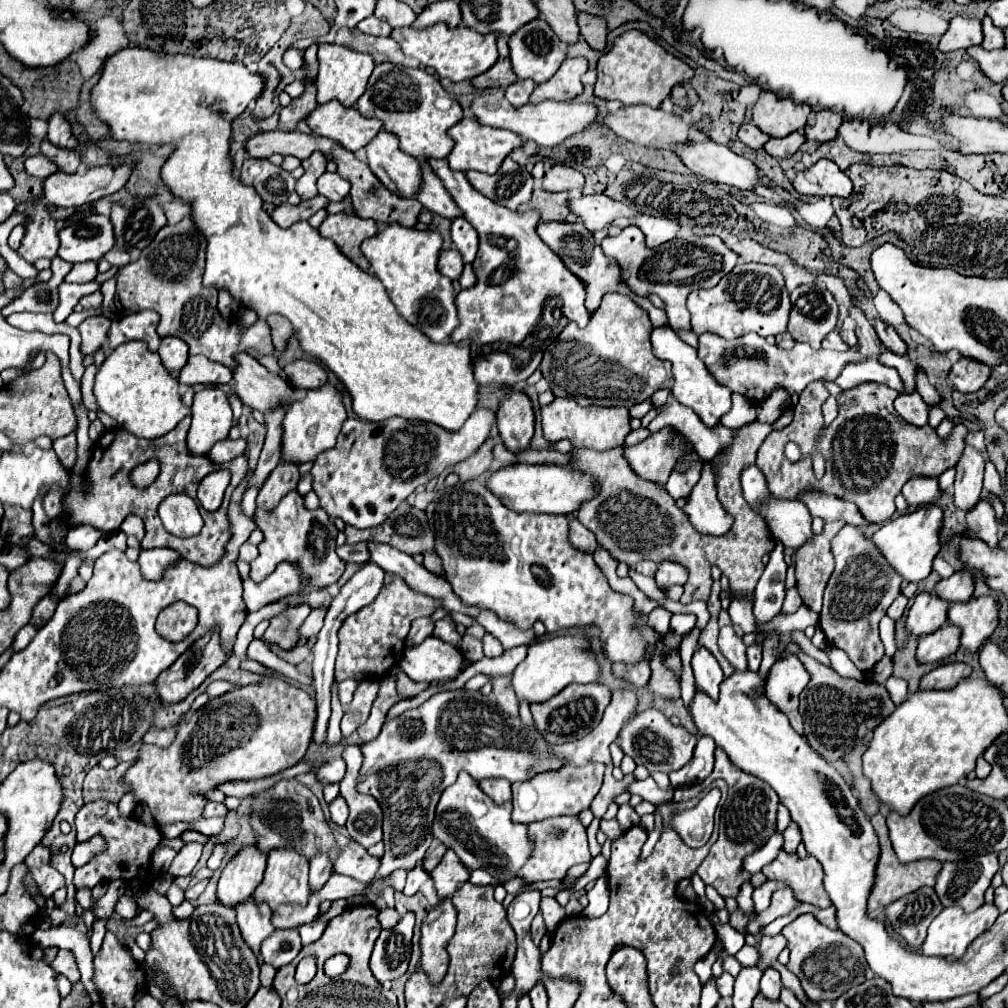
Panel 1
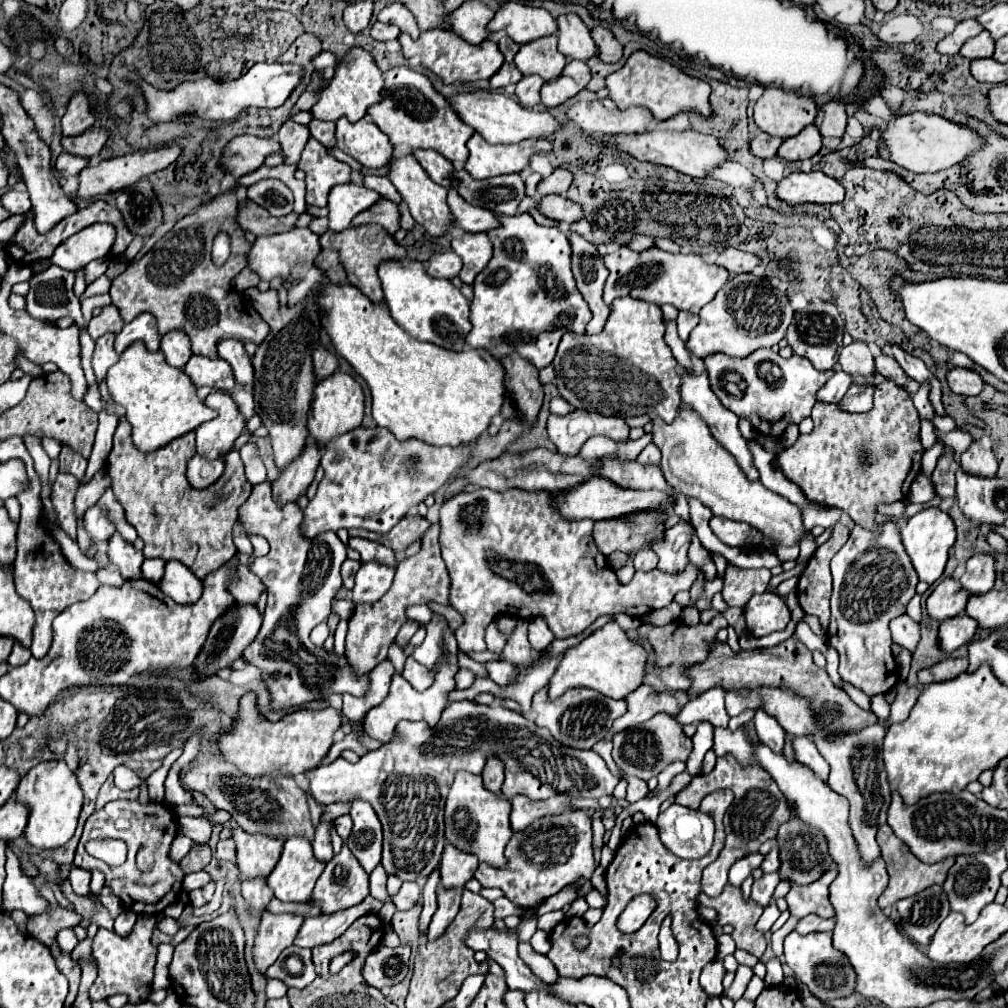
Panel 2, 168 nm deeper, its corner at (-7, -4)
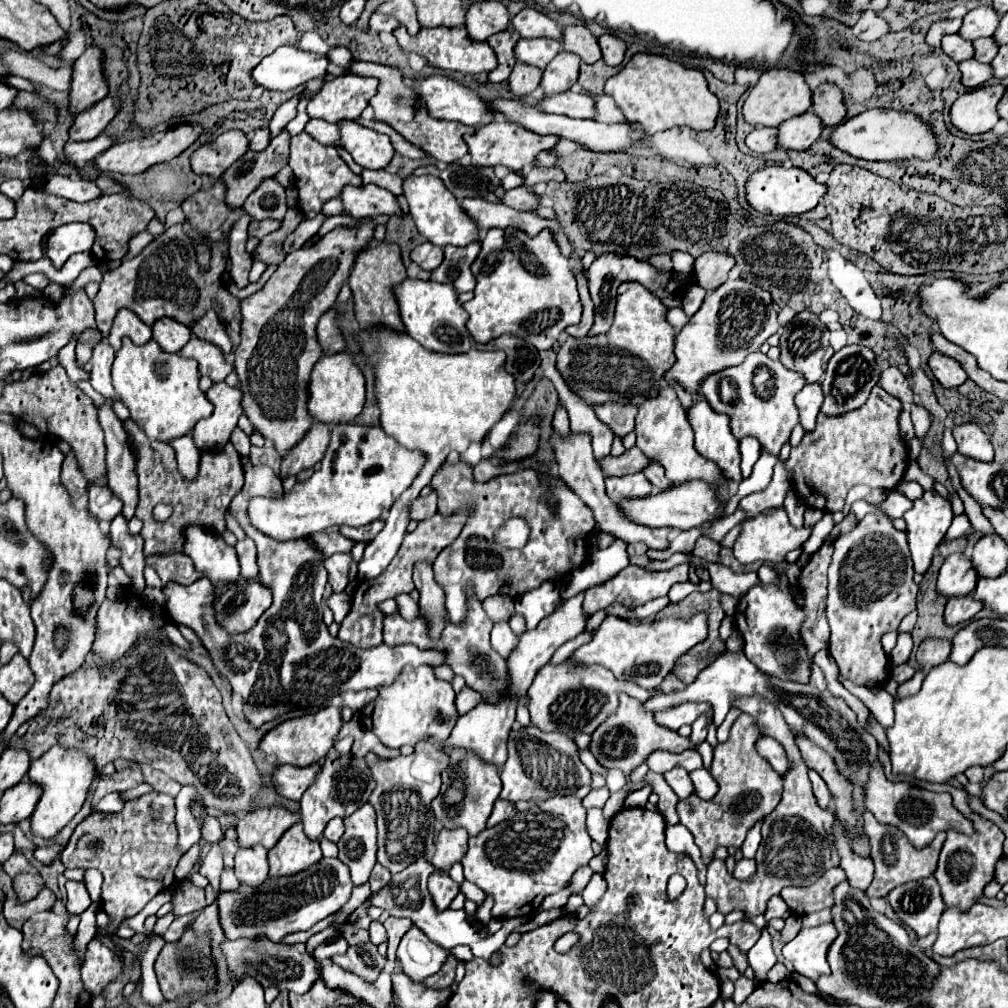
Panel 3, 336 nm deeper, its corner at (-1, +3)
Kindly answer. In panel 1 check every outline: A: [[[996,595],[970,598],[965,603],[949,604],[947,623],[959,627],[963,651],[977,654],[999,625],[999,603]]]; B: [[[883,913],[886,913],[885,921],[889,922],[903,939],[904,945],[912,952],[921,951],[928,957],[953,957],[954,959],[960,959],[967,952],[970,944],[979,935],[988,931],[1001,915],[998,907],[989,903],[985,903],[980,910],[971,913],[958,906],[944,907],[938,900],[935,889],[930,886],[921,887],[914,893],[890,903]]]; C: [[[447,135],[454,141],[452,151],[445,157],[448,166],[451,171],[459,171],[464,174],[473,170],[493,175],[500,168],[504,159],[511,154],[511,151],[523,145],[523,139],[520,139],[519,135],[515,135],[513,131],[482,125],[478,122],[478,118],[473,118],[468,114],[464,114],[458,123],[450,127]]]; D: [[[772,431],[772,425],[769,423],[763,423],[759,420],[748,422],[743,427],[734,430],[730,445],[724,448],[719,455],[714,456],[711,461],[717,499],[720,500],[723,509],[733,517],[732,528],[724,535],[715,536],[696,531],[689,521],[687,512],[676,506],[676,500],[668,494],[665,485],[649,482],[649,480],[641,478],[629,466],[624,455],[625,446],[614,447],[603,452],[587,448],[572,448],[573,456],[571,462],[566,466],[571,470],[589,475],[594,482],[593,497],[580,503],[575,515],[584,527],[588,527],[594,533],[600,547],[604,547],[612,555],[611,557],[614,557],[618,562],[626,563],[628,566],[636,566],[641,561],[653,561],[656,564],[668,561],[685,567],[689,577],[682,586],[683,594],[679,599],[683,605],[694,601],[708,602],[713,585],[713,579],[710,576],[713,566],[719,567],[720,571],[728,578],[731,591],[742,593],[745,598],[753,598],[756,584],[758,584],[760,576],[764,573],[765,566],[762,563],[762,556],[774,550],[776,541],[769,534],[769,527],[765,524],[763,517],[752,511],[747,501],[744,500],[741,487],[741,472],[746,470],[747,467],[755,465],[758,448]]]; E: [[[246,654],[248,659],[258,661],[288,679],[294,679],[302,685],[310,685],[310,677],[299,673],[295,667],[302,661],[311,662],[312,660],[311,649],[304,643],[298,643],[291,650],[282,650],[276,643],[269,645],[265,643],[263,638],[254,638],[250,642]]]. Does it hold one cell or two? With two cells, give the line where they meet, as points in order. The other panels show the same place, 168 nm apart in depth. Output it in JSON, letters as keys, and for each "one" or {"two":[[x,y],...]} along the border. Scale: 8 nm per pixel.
{"A":"one","B":{"two":[[945,907],[929,923],[920,950]]},"C":"one","D":"one","E":{"two":[[270,645],[274,652],[294,665]]}}

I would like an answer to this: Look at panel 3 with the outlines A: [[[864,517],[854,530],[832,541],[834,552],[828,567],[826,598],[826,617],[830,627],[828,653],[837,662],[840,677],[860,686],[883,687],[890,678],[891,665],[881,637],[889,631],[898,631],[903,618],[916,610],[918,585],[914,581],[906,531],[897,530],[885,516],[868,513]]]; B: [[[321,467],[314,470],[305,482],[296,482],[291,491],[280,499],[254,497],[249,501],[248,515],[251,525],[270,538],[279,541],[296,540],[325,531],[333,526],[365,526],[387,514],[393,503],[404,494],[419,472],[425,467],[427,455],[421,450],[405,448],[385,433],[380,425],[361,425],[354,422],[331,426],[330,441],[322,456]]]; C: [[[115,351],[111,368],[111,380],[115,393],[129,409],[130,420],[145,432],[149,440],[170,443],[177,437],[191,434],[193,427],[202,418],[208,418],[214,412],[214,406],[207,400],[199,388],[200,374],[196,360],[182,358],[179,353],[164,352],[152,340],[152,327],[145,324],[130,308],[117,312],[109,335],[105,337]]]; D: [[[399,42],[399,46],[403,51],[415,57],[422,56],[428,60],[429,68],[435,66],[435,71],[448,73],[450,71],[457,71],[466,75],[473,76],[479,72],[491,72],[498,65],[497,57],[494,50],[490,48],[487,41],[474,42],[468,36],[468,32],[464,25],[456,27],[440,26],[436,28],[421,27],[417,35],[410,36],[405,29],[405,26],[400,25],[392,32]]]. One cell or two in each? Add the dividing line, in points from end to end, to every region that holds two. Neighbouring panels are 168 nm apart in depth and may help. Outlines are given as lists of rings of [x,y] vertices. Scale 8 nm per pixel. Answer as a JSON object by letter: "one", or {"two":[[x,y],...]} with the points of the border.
{"A":"one","B":"one","C":{"two":[[151,339],[145,343],[136,344],[127,336],[124,336],[116,351]]},"D":"one"}

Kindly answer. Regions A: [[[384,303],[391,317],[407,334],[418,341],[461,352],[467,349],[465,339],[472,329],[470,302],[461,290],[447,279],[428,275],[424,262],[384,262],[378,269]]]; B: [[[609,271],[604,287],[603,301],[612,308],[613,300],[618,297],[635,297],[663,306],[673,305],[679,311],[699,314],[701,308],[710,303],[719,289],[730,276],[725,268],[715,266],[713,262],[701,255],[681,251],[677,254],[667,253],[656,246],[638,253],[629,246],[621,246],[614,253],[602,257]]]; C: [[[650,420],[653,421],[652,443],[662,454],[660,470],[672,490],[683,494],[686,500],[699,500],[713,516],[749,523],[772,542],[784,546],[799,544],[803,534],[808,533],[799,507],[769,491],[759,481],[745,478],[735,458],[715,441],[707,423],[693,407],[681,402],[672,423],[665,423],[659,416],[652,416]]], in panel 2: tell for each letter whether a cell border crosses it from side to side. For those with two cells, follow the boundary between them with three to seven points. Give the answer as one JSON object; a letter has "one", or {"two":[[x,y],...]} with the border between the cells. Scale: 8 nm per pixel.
{"A":"one","B":"one","C":"one"}

